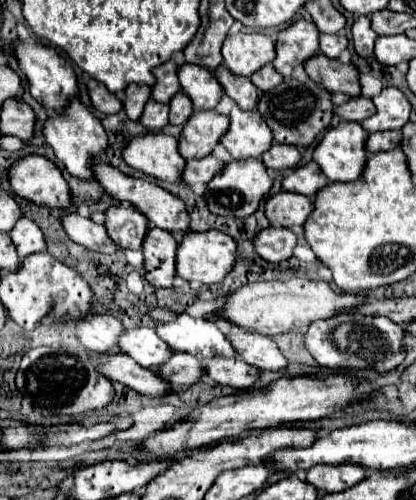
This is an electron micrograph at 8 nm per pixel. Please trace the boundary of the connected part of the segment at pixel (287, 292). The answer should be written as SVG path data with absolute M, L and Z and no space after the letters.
M291 278L287 282L255 282L239 288L231 296L227 296L227 304L219 310L229 322L257 330L265 336L273 336L277 332L285 332L291 328L307 328L313 320L329 318L341 308L353 308L357 302L361 304L365 298L355 294L337 294L323 280L303 280Z

